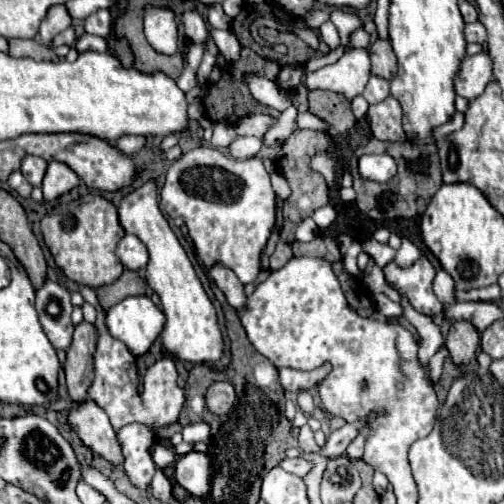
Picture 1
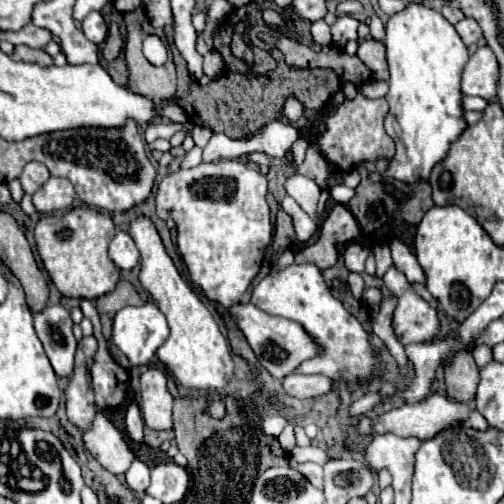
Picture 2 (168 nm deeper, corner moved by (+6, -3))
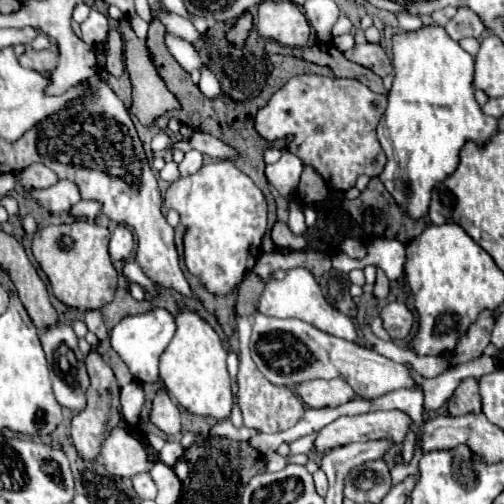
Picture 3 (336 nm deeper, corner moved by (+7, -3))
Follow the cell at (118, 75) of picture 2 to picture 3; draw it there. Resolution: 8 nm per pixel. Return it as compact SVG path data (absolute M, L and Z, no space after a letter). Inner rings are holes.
M124 72L122 76L108 76L108 86L114 90L114 94L126 104L126 106L130 106L130 102L132 102L132 96L130 96L130 78L128 78L128 74Z

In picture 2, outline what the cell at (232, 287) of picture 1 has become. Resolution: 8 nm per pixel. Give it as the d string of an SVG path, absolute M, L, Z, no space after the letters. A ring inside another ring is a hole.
M237 304L231 308L231 312L237 314L237 324L245 334L251 350L255 352L259 364L277 380L283 380L295 372L301 362L311 360L323 352L323 348L305 332L305 328L293 320L271 316L253 304Z

